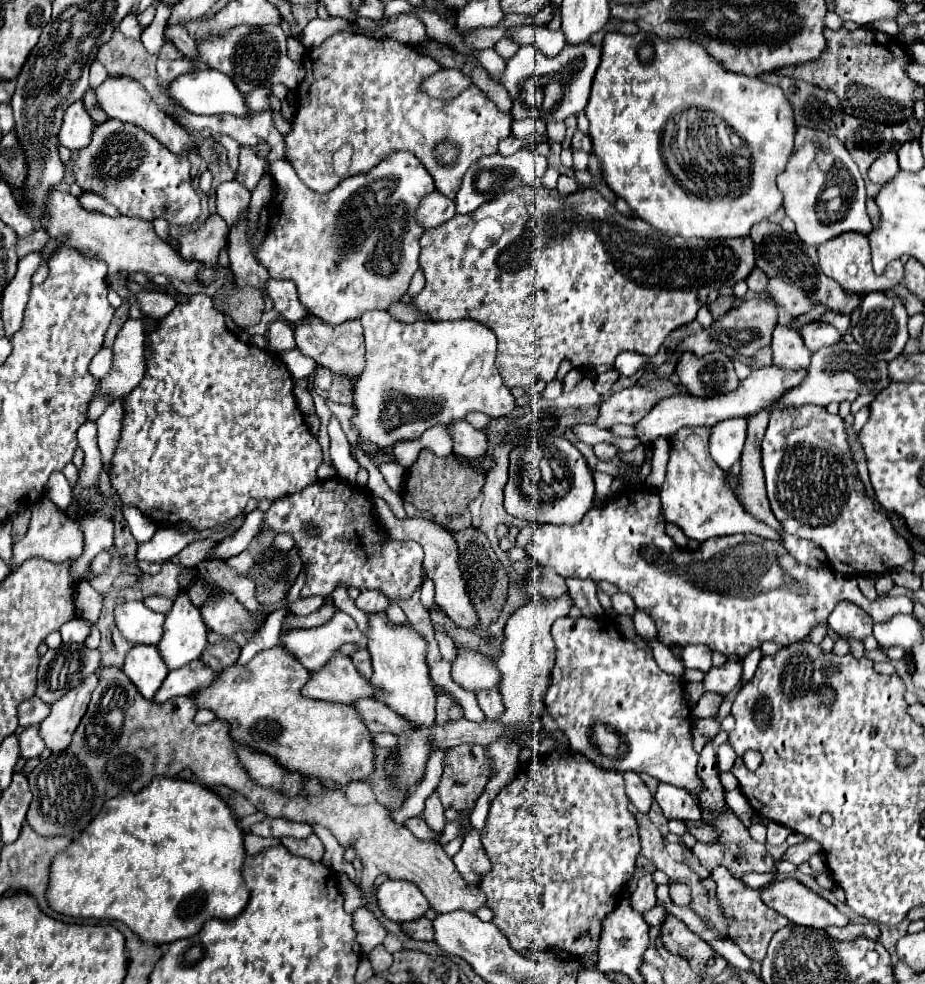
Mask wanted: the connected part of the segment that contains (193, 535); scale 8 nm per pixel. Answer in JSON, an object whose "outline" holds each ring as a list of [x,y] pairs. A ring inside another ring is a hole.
{"outline":[[[161,528],[149,542],[141,544],[137,550],[137,560],[147,560],[147,562],[161,562],[165,558],[173,558],[179,554],[187,544],[199,538],[213,538],[213,540],[223,540],[225,534],[217,534],[213,530],[205,532],[177,532],[171,528]]]}

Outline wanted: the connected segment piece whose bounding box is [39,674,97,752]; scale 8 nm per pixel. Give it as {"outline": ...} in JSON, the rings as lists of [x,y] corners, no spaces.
{"outline":[[[93,674],[85,678],[77,688],[69,690],[55,704],[51,704],[51,714],[39,726],[39,734],[45,740],[49,750],[61,752],[71,744],[73,732],[77,730],[87,710],[87,704],[91,700],[95,686],[97,686],[97,676]]]}

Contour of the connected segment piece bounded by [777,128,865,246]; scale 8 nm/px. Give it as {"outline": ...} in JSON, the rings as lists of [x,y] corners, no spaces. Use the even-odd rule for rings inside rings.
{"outline":[[[799,128],[797,136],[795,136],[795,152],[789,160],[787,170],[777,178],[777,186],[785,196],[785,212],[795,222],[795,232],[805,244],[819,246],[819,244],[823,244],[823,242],[827,242],[827,240],[843,234],[843,232],[849,232],[849,230],[857,232],[859,210],[865,210],[863,208],[863,204],[865,204],[865,184],[863,184],[859,168],[853,162],[849,150],[835,136],[829,136],[829,134],[819,132],[819,130]],[[837,164],[839,164],[839,174],[845,174],[843,176],[845,178],[843,180],[845,182],[843,184],[843,202],[851,202],[851,198],[855,198],[855,214],[845,214],[845,216],[841,216],[839,222],[829,222],[819,212],[817,198],[825,188],[825,180],[827,180],[829,170]],[[847,172],[849,172],[849,178],[847,178]],[[849,218],[853,218],[853,220],[849,220]]]}

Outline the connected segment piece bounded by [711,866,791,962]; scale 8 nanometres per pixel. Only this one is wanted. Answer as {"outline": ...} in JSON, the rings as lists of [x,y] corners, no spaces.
{"outline":[[[717,866],[711,870],[711,878],[715,880],[717,884],[717,898],[719,898],[719,906],[723,910],[725,916],[731,918],[733,924],[729,924],[729,932],[727,936],[731,940],[735,940],[739,944],[739,948],[751,958],[751,960],[757,960],[761,962],[765,958],[765,952],[767,952],[767,944],[769,940],[773,938],[773,934],[783,928],[783,926],[791,926],[791,922],[787,918],[783,918],[781,914],[777,914],[775,910],[771,910],[769,906],[763,904],[763,900],[759,898],[759,892],[749,888],[747,884],[735,880],[731,876],[731,872],[723,866]]]}

